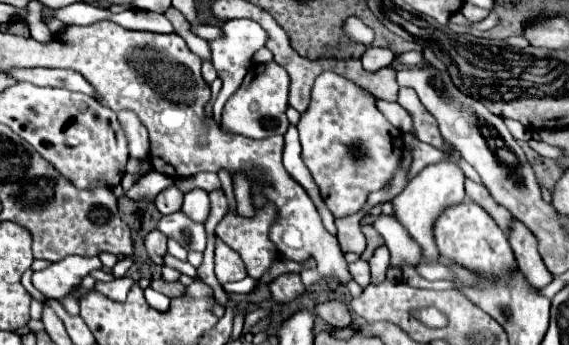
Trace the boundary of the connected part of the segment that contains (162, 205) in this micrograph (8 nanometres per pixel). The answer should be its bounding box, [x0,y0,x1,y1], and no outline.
[155,185,183,215]

